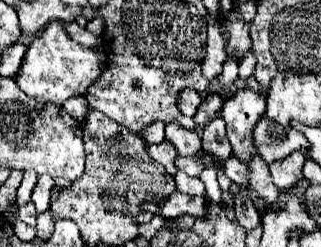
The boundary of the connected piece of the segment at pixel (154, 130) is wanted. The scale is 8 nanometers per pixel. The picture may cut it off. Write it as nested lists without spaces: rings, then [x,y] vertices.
[[[157,120],[153,124],[149,124],[145,130],[141,130],[141,136],[147,140],[147,144],[157,144],[165,140],[165,122]]]

